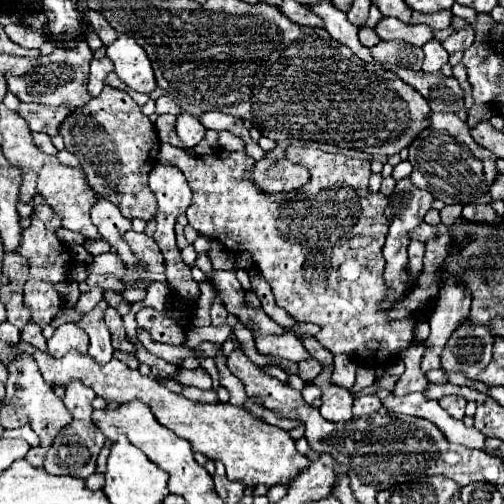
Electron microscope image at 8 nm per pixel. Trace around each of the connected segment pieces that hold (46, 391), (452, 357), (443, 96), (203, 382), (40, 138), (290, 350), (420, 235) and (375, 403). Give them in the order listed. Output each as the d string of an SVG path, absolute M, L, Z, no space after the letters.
M27 354L20 355L7 367L9 377L5 388L5 397L1 401L1 425L5 425L7 429L15 429L21 425L29 425L41 439L39 447L33 447L31 453L25 457L31 465L41 467L45 453L49 449L49 445L55 441L57 437L57 429L61 429L63 425L67 425L71 421L69 411L65 409L63 401L53 393L53 387L47 385L43 379L37 363Z
M465 321L445 345L441 357L443 369L447 373L463 373L471 381L489 365L493 349L493 335L485 327L475 327Z
M383 65L385 69L395 71L405 83L415 87L431 105L431 111L461 111L465 107L463 97L465 91L459 85L455 77L445 77L441 71L435 73L423 73L423 71L413 71L405 67L395 67L395 65Z
M197 367L197 369L181 369L179 371L179 377L177 377L181 383L187 383L187 385L193 385L193 387L201 387L201 389L211 389L211 375L203 369L203 367Z
M33 133L33 141L35 141L35 145L39 145L39 149L43 153L49 153L49 155L55 155L57 153L57 149L53 147L49 135L45 135L45 133Z
M259 329L253 333L255 343L257 343L257 351L261 355L269 355L269 357L283 357L289 361L303 361L309 359L311 355L305 351L303 343L291 335L291 333L283 333L283 335L263 335Z
M425 222L417 226L413 231L409 232L409 237L411 240L421 241L427 243L432 239L435 239L439 235L439 231L435 226L431 226Z
M367 395L367 397L357 397L355 405L353 405L353 415L363 417L363 415L371 415L383 409L383 403L377 395Z

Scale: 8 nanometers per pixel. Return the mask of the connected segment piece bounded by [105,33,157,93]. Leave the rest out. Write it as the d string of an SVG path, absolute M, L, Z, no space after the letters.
M121 33L105 49L107 49L107 57L115 65L115 73L127 87L141 93L151 93L157 87L151 61L143 51L143 47L133 41L133 37Z

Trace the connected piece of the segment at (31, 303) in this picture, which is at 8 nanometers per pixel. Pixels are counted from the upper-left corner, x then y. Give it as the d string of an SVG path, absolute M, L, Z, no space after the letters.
M39 195L33 197L33 203L35 203L35 213L31 215L31 225L23 229L21 241L17 245L17 255L29 261L29 279L25 283L23 301L27 309L31 311L33 321L39 327L47 327L61 309L61 299L57 291L53 289L53 285L57 281L69 279L69 269L73 263L71 263L71 257L65 255L65 245L55 235L55 229L61 225L61 219L57 217L57 213L53 213L53 209Z

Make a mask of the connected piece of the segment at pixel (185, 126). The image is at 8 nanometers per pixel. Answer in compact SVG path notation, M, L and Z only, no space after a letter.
M181 113L177 117L175 127L177 127L177 137L183 141L185 149L195 147L203 139L203 133L205 133L205 127L201 125L201 121L189 113Z

